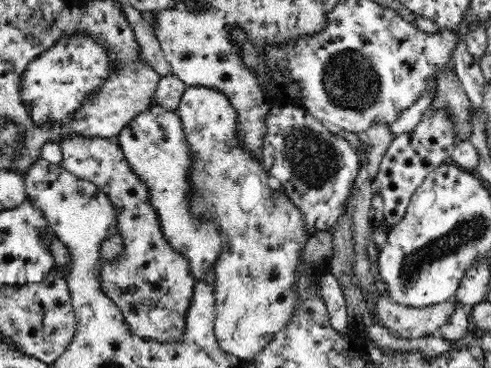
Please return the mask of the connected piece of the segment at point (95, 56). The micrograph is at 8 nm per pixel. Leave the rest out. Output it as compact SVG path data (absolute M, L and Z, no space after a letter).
M76 36L76 40L68 40L68 44L56 44L52 52L40 52L34 60L36 64L30 64L22 72L20 94L36 120L64 120L64 116L68 116L100 80L104 80L104 72L108 72L104 48L92 44L88 36Z

